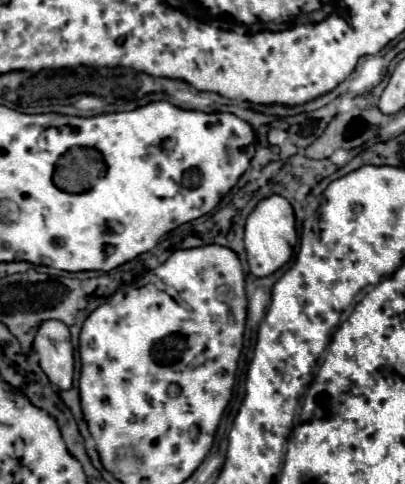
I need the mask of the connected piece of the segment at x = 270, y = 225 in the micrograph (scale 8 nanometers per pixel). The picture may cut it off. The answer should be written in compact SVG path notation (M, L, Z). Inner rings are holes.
M270 195L258 203L258 207L250 213L246 221L246 233L244 233L244 247L246 247L246 257L250 271L256 277L266 277L278 271L292 255L292 247L296 243L296 221L294 221L294 211L292 205L280 197L280 195Z

